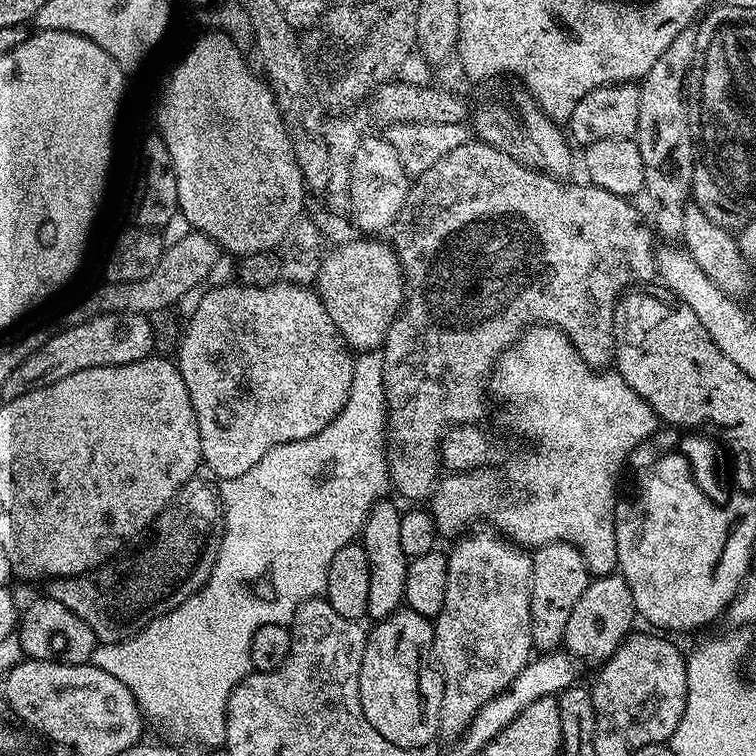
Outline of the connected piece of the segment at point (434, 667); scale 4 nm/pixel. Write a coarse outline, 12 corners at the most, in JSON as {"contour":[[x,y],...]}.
{"contour":[[401,606],[367,633],[366,722],[394,746],[437,739],[433,621]]}

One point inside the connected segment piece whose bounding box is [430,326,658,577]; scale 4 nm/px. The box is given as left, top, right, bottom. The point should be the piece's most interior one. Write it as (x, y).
(583, 422)

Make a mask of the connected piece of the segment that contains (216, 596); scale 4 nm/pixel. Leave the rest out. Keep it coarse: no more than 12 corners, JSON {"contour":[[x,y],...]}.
{"contour":[[384,358],[220,480],[207,583],[91,663],[223,747],[258,630],[325,595],[390,492]]}

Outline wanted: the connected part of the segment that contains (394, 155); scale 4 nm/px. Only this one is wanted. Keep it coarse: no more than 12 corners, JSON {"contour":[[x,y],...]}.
{"contour":[[361,135],[350,170],[350,219],[395,229],[410,177],[383,135]]}

